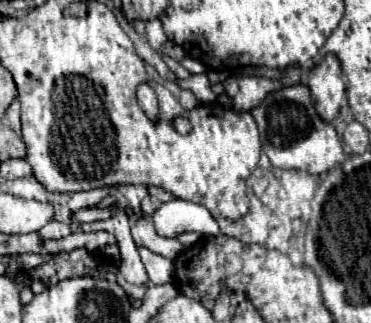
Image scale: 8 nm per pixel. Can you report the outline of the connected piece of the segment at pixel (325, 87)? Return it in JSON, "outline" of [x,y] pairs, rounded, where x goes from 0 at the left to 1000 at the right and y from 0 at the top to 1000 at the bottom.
{"outline":[[[892,164],[876,170],[871,189],[844,214],[844,238],[833,245],[827,269],[838,282],[838,300],[844,300],[844,319],[849,319],[860,362],[871,375],[898,375],[914,356],[914,325],[919,325],[919,307],[930,300],[930,257],[925,257],[925,220],[919,220],[914,183]]]}

